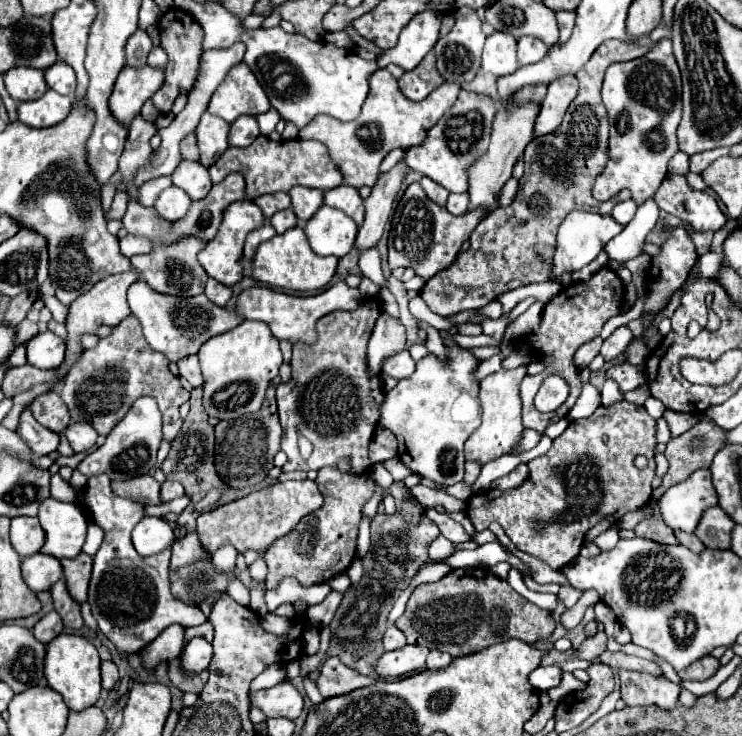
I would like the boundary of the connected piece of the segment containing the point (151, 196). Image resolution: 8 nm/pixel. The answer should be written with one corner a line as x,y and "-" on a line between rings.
158,177
158,179
150,179
146,181
141,188
137,196
138,201
145,207
150,207
154,203
154,199
172,185
172,179
170,177

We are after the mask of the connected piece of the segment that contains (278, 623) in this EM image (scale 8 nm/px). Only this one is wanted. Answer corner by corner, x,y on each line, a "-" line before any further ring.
266,613
262,617
262,627
268,631
268,633
274,633
274,635
286,635
286,631
290,631
290,619
288,617
280,617
280,615
274,615
274,613

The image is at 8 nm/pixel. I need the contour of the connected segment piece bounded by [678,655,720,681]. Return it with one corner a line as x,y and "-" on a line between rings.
706,655
706,657
698,659
696,663
692,663
686,671
680,671
678,675
680,675
682,679
688,679
688,681
702,681
702,679
712,677
718,667
720,667
718,659
714,659
712,655

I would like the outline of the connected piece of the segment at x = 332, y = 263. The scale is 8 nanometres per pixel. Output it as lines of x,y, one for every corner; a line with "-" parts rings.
294,227
294,231
286,231
286,235
276,235
258,247
252,263
252,277
256,281
288,291
316,291
330,283
330,279
336,273
336,265
338,257
316,255
308,245
304,229

